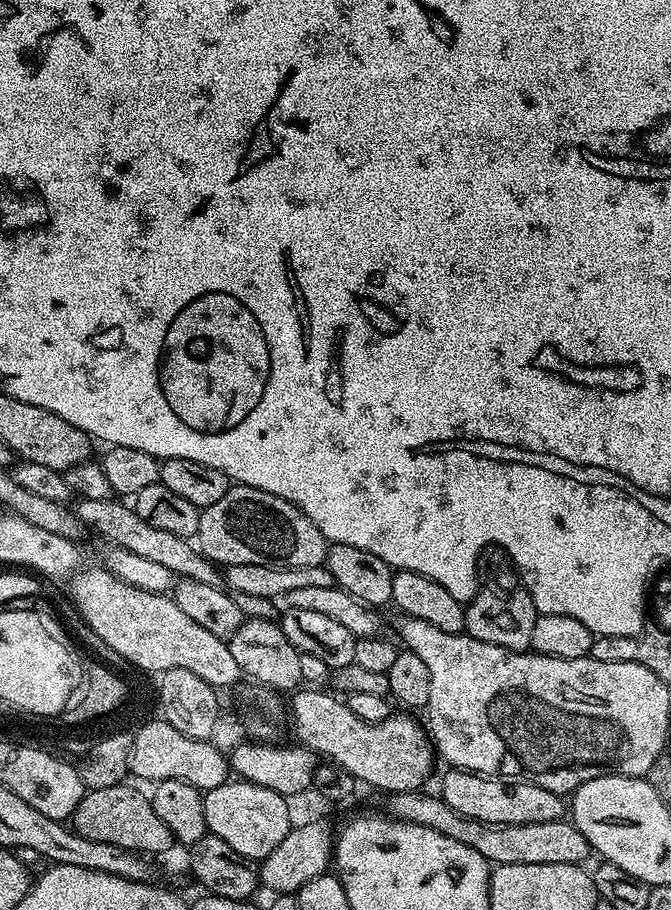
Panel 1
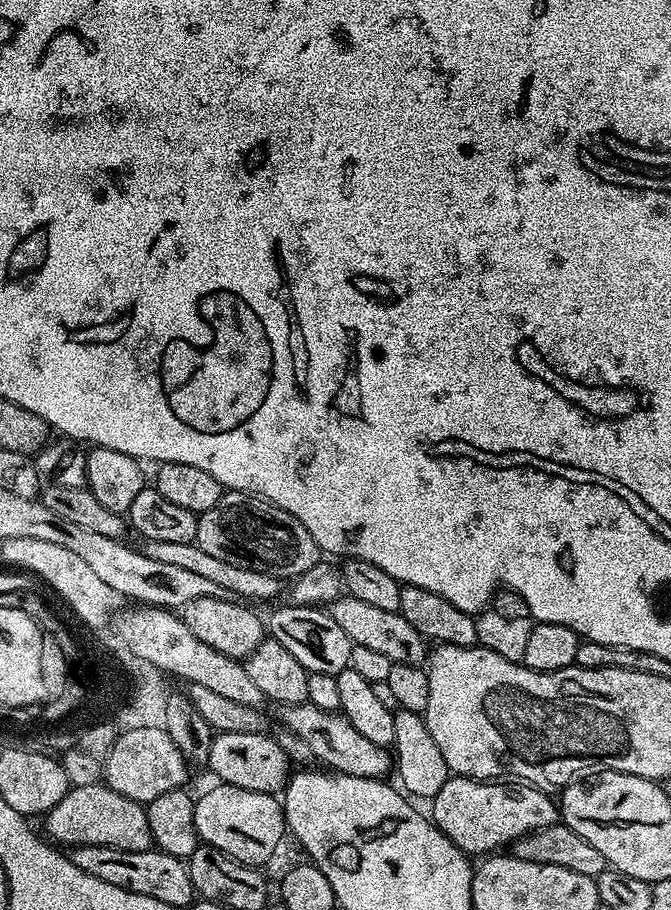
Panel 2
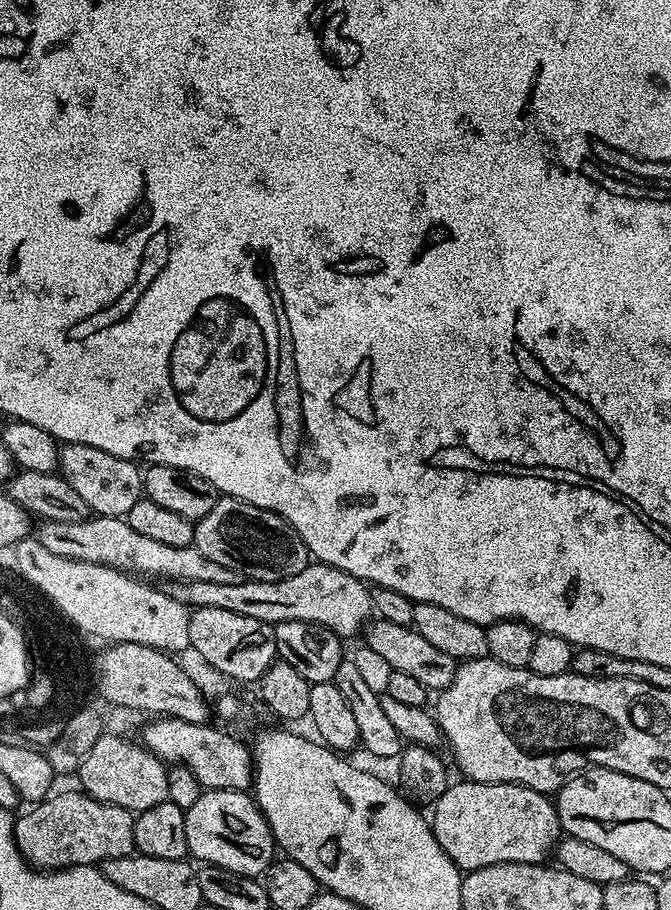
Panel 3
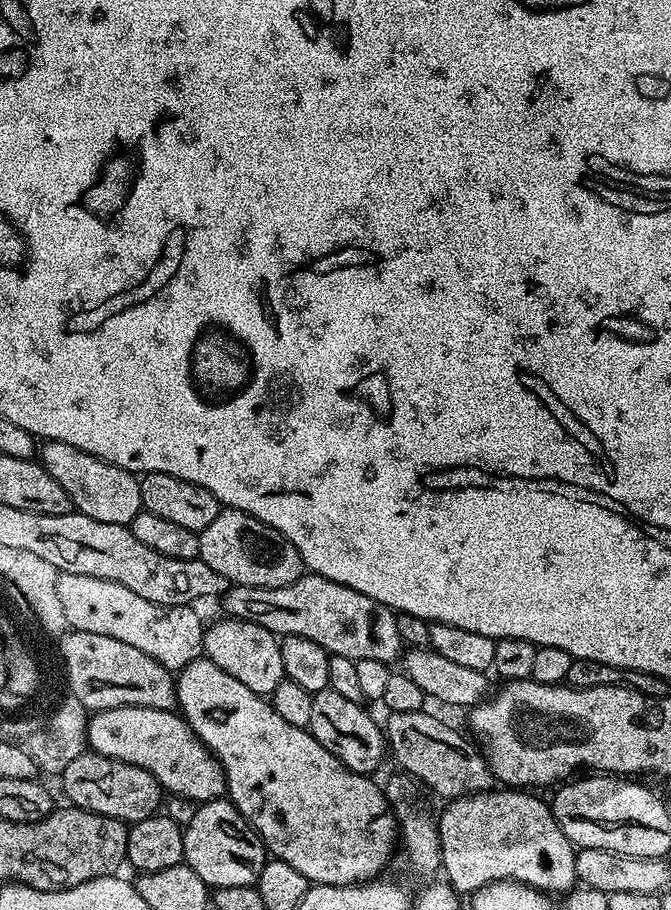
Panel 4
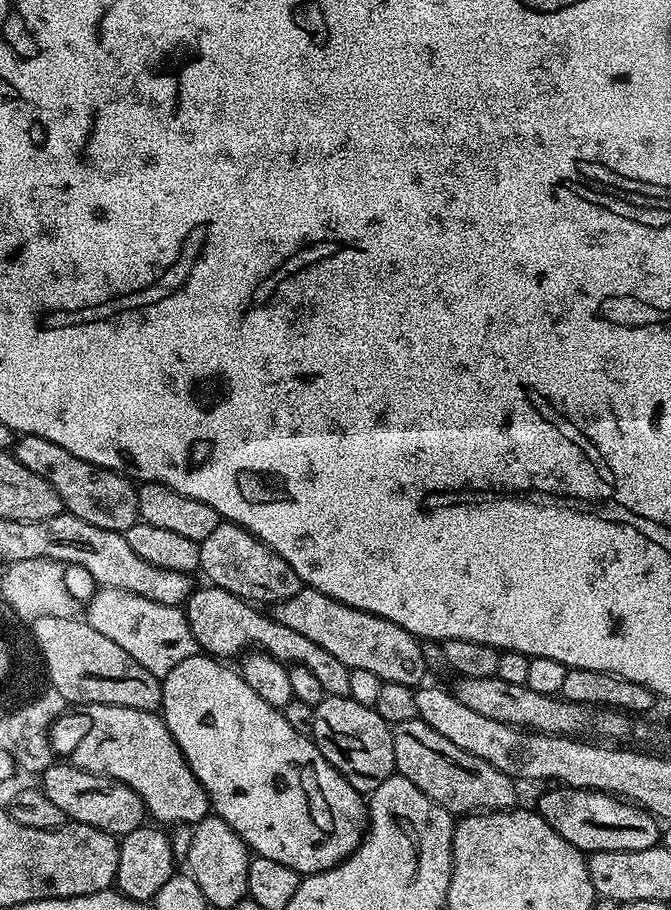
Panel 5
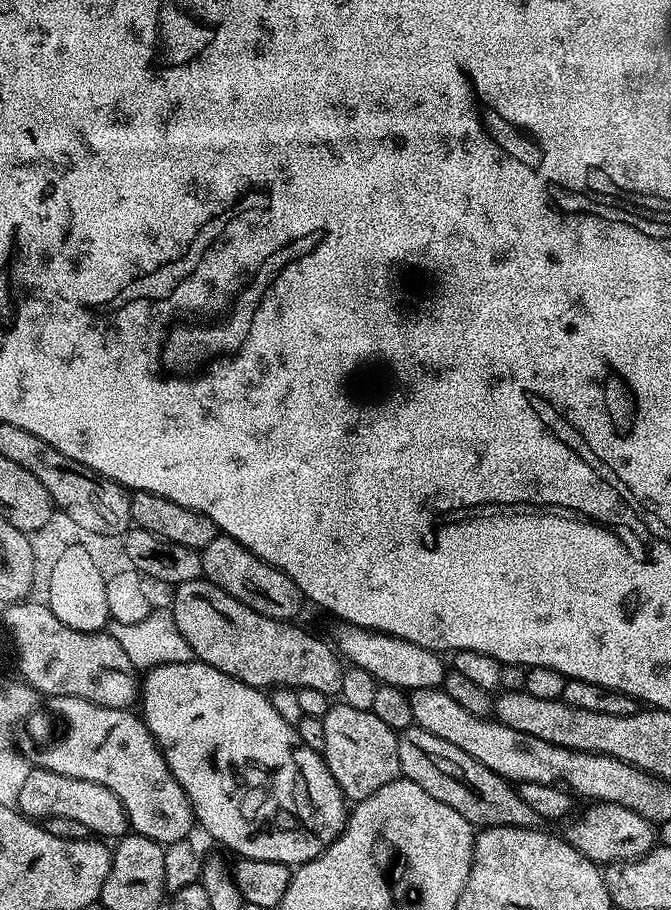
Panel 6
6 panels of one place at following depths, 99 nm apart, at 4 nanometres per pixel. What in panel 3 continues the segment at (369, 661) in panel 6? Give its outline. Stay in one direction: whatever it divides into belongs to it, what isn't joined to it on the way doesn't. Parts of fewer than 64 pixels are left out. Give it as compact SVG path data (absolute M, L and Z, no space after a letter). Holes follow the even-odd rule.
M310 562L298 570L298 574L290 574L290 578L274 582L242 578L236 584L190 582L177 583L173 588L176 589L171 589L170 595L192 610L218 607L273 626L282 622L306 622L324 628L337 638L356 636L359 632L361 635L374 612L369 585L334 566L319 562Z

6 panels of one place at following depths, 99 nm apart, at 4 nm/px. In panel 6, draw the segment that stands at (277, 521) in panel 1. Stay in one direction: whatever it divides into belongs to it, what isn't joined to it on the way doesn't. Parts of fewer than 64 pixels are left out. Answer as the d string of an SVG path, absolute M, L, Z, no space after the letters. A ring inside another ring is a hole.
M218 534L214 542L210 542L210 546L206 546L200 552L200 557L204 571L203 579L226 590L230 598L238 598L238 602L250 606L250 610L266 618L289 622L297 619L302 597L298 586L281 568L268 564L262 558L255 556L249 548L243 548L234 538L223 534Z

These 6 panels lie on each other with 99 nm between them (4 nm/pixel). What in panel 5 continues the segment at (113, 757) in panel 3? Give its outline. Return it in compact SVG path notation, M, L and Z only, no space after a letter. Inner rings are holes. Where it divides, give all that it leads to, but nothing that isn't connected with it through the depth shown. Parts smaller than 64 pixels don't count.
M55 762L46 769L38 780L39 787L62 810L69 821L77 824L89 824L98 830L106 830L114 837L130 834L130 830L138 830L146 820L144 803L130 786L118 782L109 776L99 776L76 768L71 762Z

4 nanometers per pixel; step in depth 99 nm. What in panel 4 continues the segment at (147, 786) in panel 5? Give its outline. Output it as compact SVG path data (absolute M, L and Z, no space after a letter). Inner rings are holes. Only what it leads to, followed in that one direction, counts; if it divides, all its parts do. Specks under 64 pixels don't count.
M107 708L97 712L88 722L87 747L100 756L146 770L165 793L184 800L203 802L218 800L225 795L224 769L212 751L193 734L183 715L175 711Z

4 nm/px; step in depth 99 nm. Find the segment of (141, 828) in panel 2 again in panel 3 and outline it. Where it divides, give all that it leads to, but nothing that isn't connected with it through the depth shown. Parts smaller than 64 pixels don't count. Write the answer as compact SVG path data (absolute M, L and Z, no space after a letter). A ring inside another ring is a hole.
M83 790L75 791L57 791L29 807L32 809L25 816L15 817L16 845L33 868L59 870L78 864L100 866L110 858L131 856L136 852L133 813L122 806L103 804Z

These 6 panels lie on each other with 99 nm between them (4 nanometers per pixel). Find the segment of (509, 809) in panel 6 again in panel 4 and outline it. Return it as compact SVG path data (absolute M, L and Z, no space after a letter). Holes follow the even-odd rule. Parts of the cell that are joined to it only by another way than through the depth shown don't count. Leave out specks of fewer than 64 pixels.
M428 710L388 712L386 718L388 721L383 721L382 732L390 749L390 756L404 767L401 769L407 775L415 778L423 787L425 784L430 791L437 792L443 798L487 792L493 787L493 774L481 755L467 748L463 738L450 725L431 716Z

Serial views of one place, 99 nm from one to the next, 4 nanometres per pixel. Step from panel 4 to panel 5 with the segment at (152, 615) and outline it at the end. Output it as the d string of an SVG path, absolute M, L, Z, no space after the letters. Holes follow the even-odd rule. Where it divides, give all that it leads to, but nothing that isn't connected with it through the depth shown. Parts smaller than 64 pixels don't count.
M97 587L89 597L86 607L88 624L94 626L98 634L110 638L110 642L118 642L118 646L122 646L122 650L126 650L138 666L146 666L150 674L163 678L167 672L174 670L174 666L178 666L178 662L186 662L186 658L197 655L196 639L183 607L154 602L133 592L102 587Z

